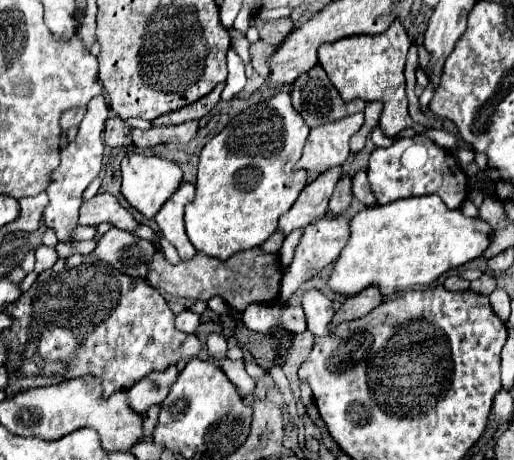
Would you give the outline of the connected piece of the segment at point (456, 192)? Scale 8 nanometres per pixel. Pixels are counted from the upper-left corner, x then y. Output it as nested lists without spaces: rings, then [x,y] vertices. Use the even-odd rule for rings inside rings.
[[[416,135],[412,139],[396,139],[390,147],[386,149],[374,149],[374,153],[370,155],[370,165],[368,165],[368,179],[372,185],[372,191],[378,199],[380,205],[398,201],[398,199],[406,199],[406,197],[418,197],[418,195],[432,195],[438,193],[442,197],[442,201],[450,207],[450,209],[458,209],[464,199],[466,199],[466,189],[468,189],[468,177],[462,171],[460,163],[456,161],[456,157],[436,145],[432,139],[428,139],[426,135]],[[412,145],[424,145],[426,147],[426,161],[422,167],[418,167],[416,171],[408,171],[402,167],[402,155],[404,151]]]

